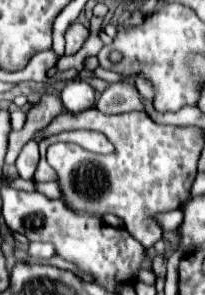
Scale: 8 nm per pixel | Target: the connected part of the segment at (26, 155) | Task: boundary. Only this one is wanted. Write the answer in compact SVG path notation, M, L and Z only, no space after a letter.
M31 140L31 142L25 144L25 150L17 158L17 172L19 172L19 176L23 180L33 180L33 174L37 170L37 164L39 164L39 148Z

